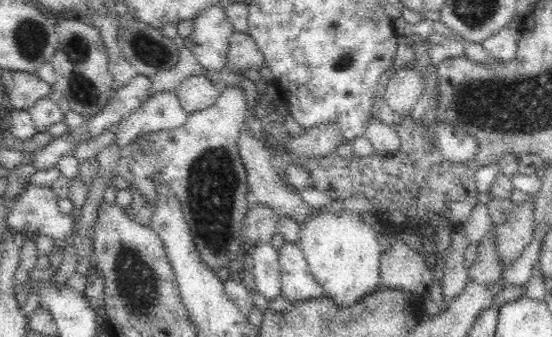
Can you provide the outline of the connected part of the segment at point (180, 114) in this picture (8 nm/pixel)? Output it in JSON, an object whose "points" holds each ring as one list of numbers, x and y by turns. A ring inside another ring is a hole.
{"points":[[175,89,155,94,144,107,134,110,119,126,116,141,120,148,143,133,175,129,186,124,188,113,182,108]]}

